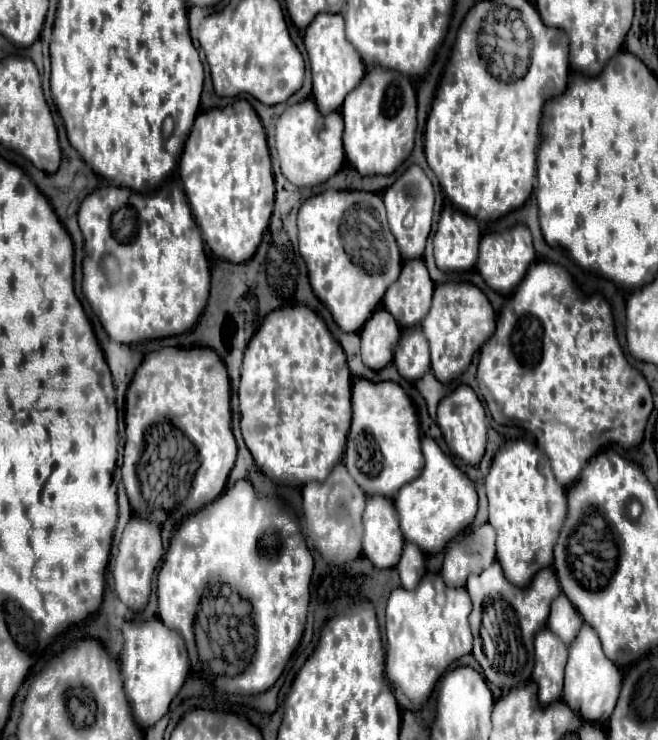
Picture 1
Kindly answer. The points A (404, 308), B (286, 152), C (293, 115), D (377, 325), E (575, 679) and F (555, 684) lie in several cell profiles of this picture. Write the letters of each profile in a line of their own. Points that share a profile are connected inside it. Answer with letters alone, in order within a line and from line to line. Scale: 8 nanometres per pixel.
A
B C
D
E
F

